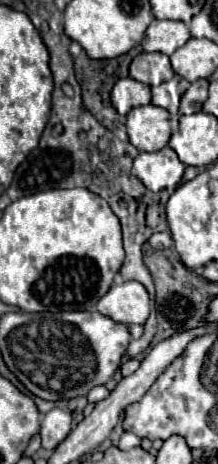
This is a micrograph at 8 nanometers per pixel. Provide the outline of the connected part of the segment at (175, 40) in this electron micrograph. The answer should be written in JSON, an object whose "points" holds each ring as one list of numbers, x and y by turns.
{"points":[[153,20,141,42,145,52,161,52,171,56,191,38,185,22,175,20]]}

